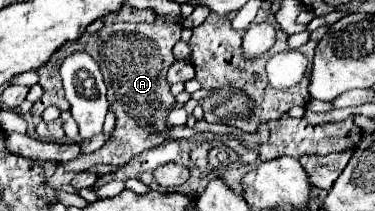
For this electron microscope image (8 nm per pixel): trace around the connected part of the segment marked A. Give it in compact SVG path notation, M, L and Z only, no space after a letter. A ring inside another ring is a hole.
M155 17L153 23L115 23L113 33L107 33L107 39L101 37L101 33L83 33L77 41L69 41L69 45L61 45L57 53L49 59L49 65L41 65L41 69L35 69L39 75L39 83L43 85L45 93L43 97L33 105L31 117L41 117L43 111L51 105L59 107L61 111L69 111L70 104L65 98L65 93L57 67L59 63L73 51L87 51L101 67L105 85L109 89L109 109L117 117L117 125L109 137L109 141L97 149L91 155L79 155L73 161L59 163L67 171L85 171L93 165L125 165L133 157L141 155L147 149L153 149L161 145L165 139L183 139L191 137L195 133L211 132L219 135L225 133L225 125L219 123L207 123L205 119L199 121L199 127L171 127L171 135L161 135L161 131L167 127L167 123L161 123L159 133L155 135L155 121L167 119L167 107L175 101L175 97L169 91L169 83L165 81L165 73L169 65L175 61L173 57L173 45L181 37L181 25L167 23L163 17Z

